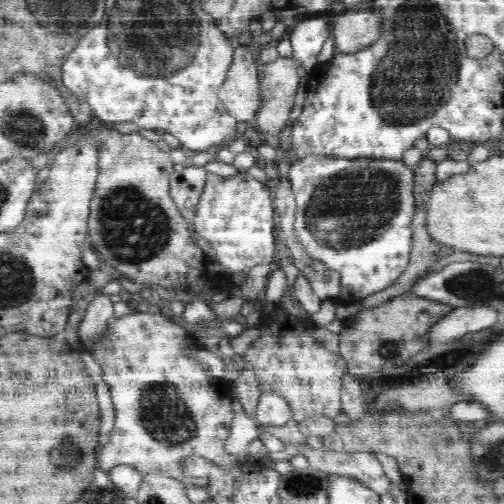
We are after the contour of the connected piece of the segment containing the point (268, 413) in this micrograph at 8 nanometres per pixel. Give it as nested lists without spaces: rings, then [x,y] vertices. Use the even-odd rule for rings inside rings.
[[[266,391],[259,396],[254,419],[263,427],[282,426],[292,419],[292,409],[286,399],[276,391]]]

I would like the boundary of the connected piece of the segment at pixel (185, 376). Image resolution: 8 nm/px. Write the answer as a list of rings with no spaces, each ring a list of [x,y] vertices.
[[[135,311],[120,318],[113,318],[107,325],[106,334],[92,348],[93,358],[100,364],[103,380],[112,397],[115,421],[108,442],[101,446],[97,455],[98,468],[109,471],[118,465],[130,465],[143,476],[155,473],[190,484],[206,487],[207,477],[188,477],[181,462],[192,455],[200,455],[214,465],[230,468],[236,455],[225,449],[225,440],[230,436],[234,409],[229,394],[223,395],[214,378],[196,359],[184,352],[196,347],[192,332],[187,326],[164,316],[162,313]]]

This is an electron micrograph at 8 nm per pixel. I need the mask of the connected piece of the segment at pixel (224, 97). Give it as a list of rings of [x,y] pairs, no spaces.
[[[239,46],[233,53],[233,62],[227,72],[226,81],[219,90],[219,100],[227,113],[238,122],[248,122],[261,107],[258,66],[254,60],[256,50]]]

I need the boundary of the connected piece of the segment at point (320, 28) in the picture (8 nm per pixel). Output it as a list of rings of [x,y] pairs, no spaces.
[[[310,18],[290,29],[288,38],[292,42],[293,59],[310,72],[317,68],[317,56],[328,38],[331,37],[332,24],[324,18]]]

